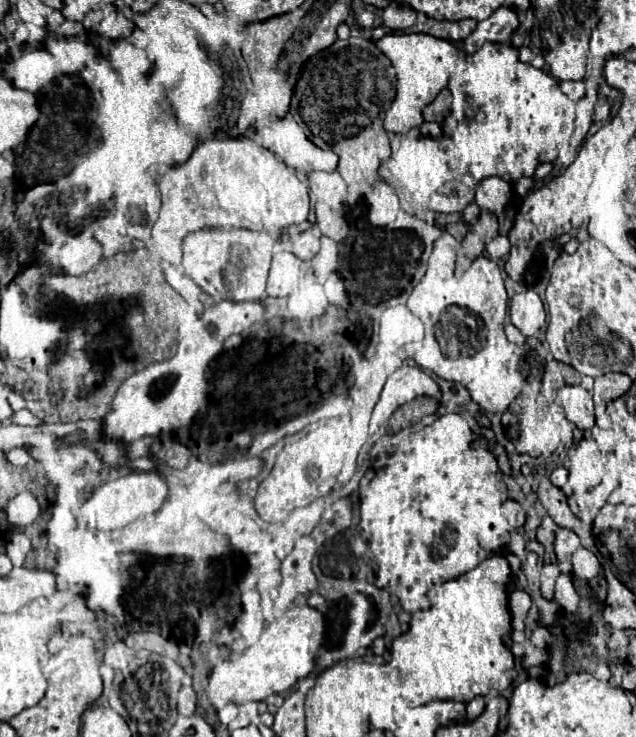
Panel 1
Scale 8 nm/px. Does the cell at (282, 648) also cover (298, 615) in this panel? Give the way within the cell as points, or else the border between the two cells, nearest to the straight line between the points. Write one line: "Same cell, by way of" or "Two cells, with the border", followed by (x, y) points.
Same cell, by way of (295, 633)

